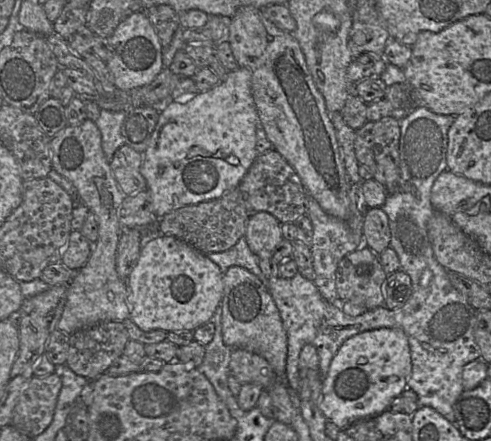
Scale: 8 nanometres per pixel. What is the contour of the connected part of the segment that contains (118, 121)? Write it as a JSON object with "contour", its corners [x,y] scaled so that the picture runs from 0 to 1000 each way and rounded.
{"contour":[[[206,247],[204,263],[193,277],[208,308],[208,338],[218,365],[224,370],[232,347],[255,327],[248,306],[248,281],[255,270],[257,254],[220,252]]]}

